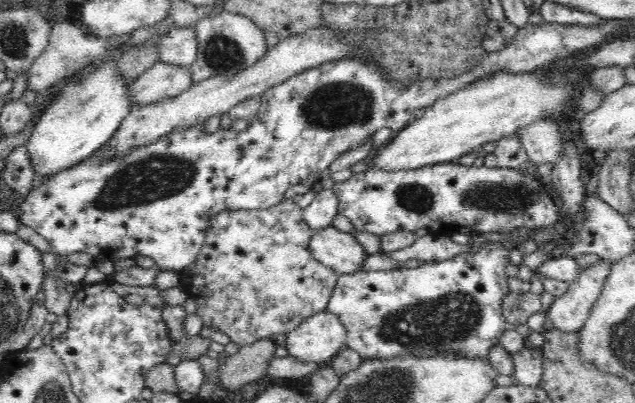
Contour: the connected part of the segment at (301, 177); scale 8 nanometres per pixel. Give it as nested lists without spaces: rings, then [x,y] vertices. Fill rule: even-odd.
[[[546,21],[541,24],[529,24],[526,23],[515,33],[514,41],[508,44],[508,47],[500,51],[496,51],[490,54],[486,54],[485,57],[478,63],[474,68],[471,68],[467,73],[452,78],[443,79],[412,79],[410,81],[394,80],[394,77],[390,77],[380,69],[376,64],[369,63],[361,58],[350,58],[342,59],[342,61],[334,61],[322,63],[322,65],[302,71],[296,76],[291,76],[287,81],[276,85],[268,89],[262,97],[262,108],[258,111],[256,118],[251,121],[251,126],[246,131],[234,131],[234,129],[222,129],[221,127],[217,131],[209,133],[204,129],[204,120],[196,121],[190,125],[175,125],[174,128],[168,129],[163,132],[162,135],[158,135],[155,139],[148,140],[147,143],[134,143],[128,144],[127,146],[116,146],[116,135],[111,137],[107,143],[102,143],[102,147],[98,147],[96,151],[82,160],[80,163],[74,164],[72,167],[66,168],[65,170],[59,171],[50,179],[40,183],[35,189],[26,197],[26,199],[20,204],[20,209],[17,213],[18,222],[26,227],[32,227],[38,235],[42,235],[46,239],[46,243],[52,247],[52,251],[58,255],[59,258],[64,258],[70,253],[78,253],[83,251],[92,255],[93,264],[97,264],[103,261],[120,261],[120,259],[130,259],[135,257],[150,257],[154,259],[155,265],[160,270],[176,271],[180,273],[185,270],[191,263],[194,263],[194,259],[200,253],[202,249],[205,231],[206,221],[210,219],[210,215],[218,213],[222,210],[267,210],[271,207],[278,206],[285,200],[286,191],[290,189],[292,185],[302,184],[306,187],[312,187],[314,183],[320,181],[320,173],[324,169],[329,168],[330,164],[352,147],[358,147],[360,141],[381,129],[382,127],[391,128],[395,133],[400,132],[403,128],[406,128],[411,115],[415,113],[416,109],[426,109],[434,106],[434,103],[438,103],[438,99],[446,98],[448,95],[457,94],[458,91],[468,89],[468,87],[474,87],[474,83],[480,83],[494,79],[496,75],[520,75],[532,72],[535,69],[548,66],[555,61],[563,61],[567,56],[579,52],[584,48],[590,48],[598,46],[605,36],[610,33],[615,34],[615,28],[619,25],[604,24],[596,27],[582,27],[582,26],[563,26],[560,24],[548,23]]]

